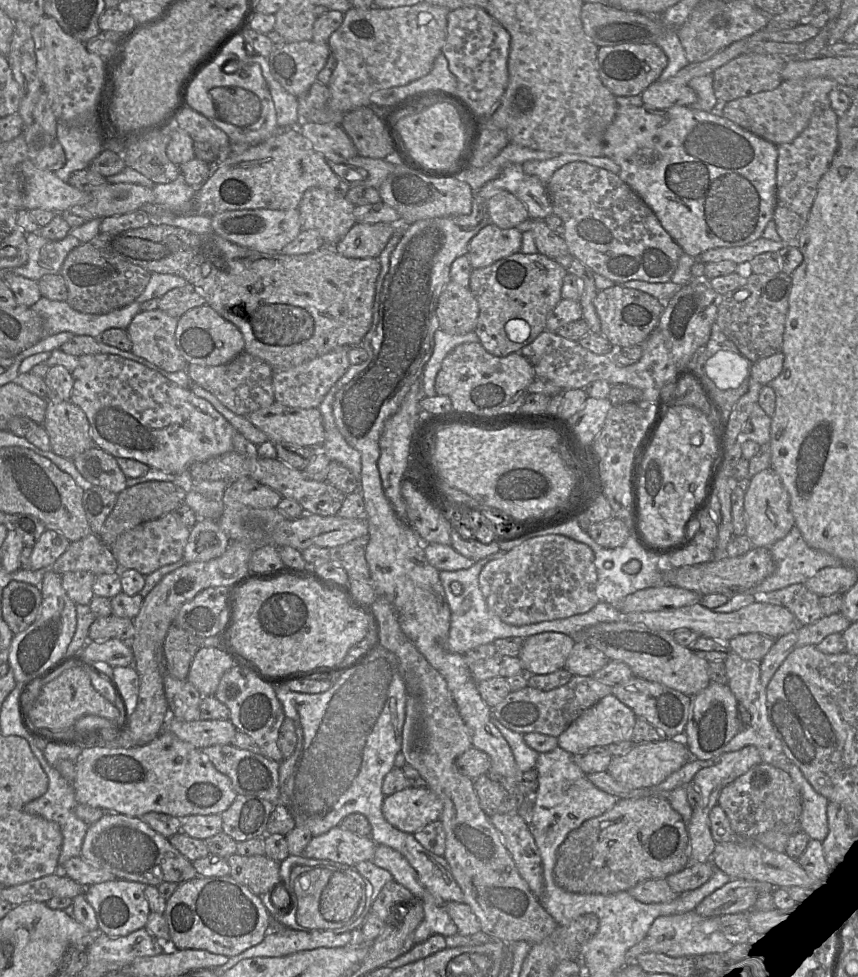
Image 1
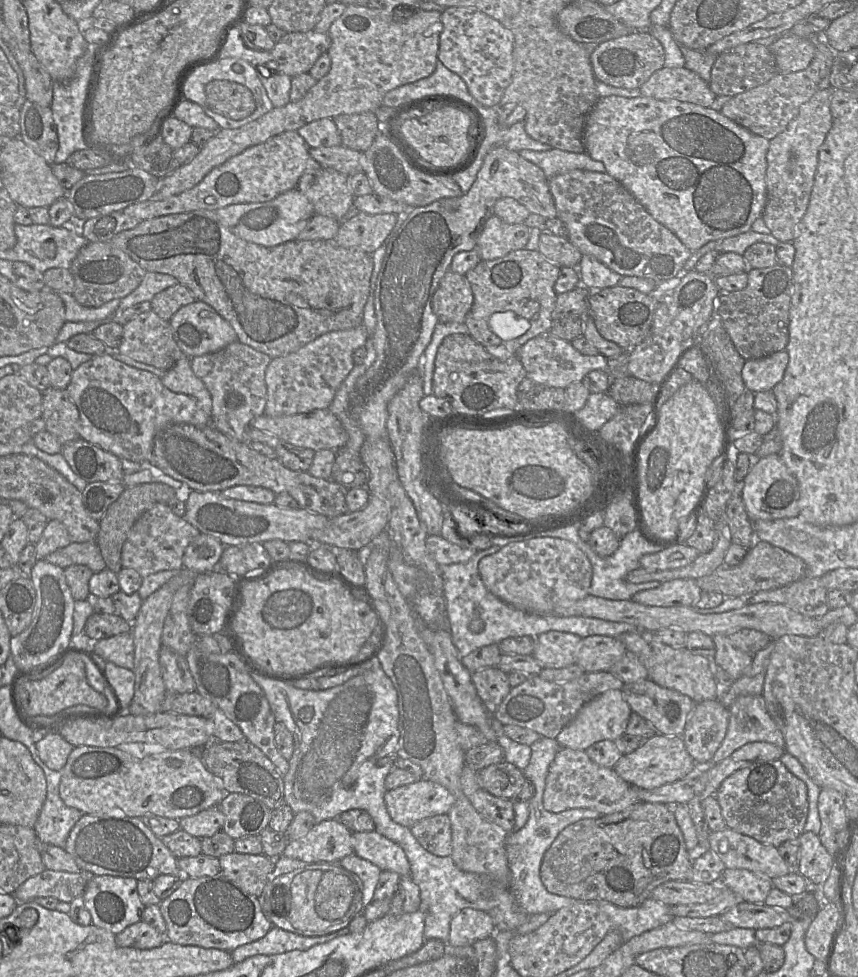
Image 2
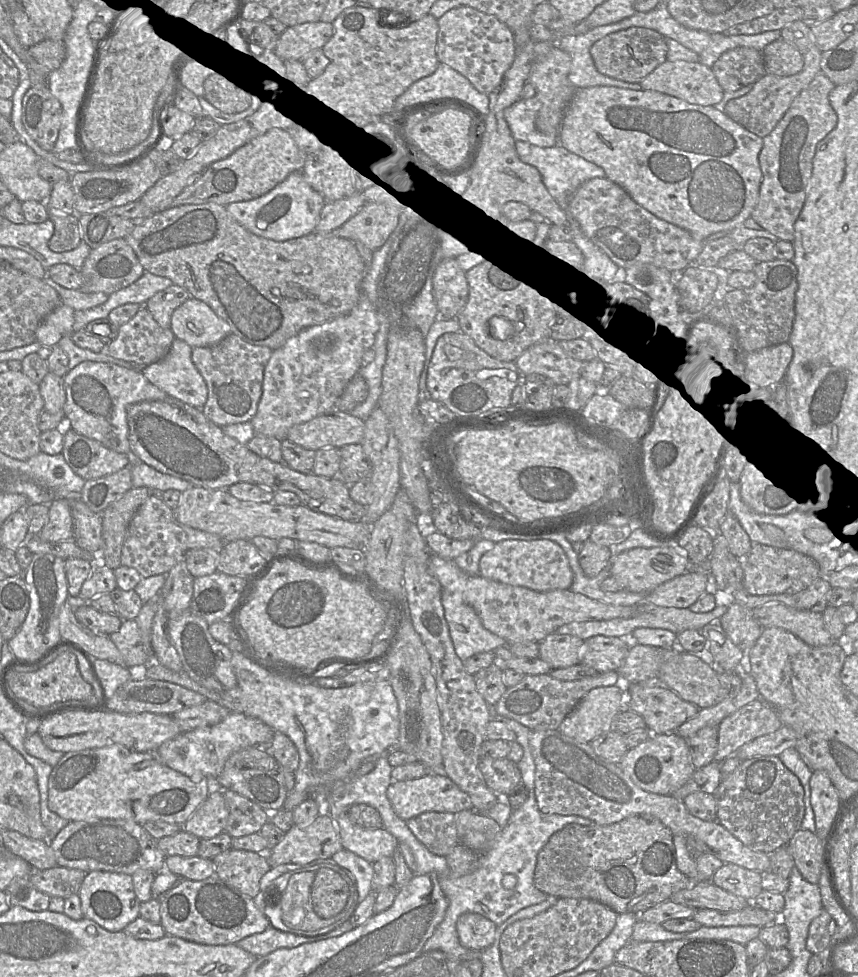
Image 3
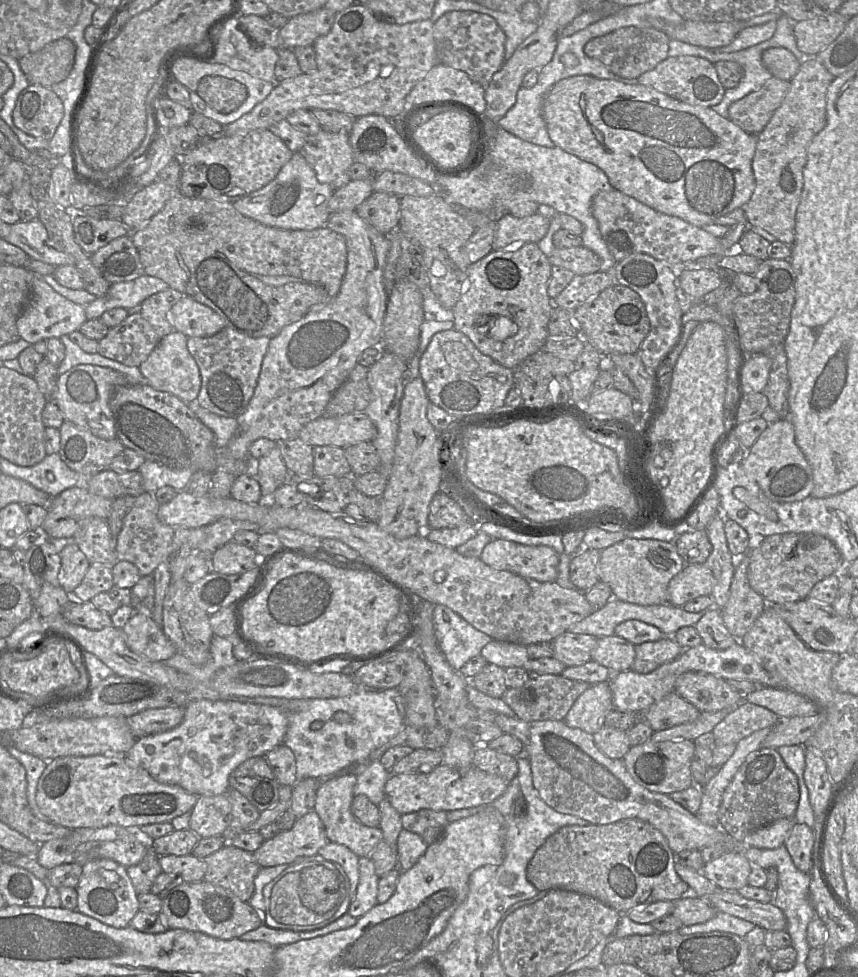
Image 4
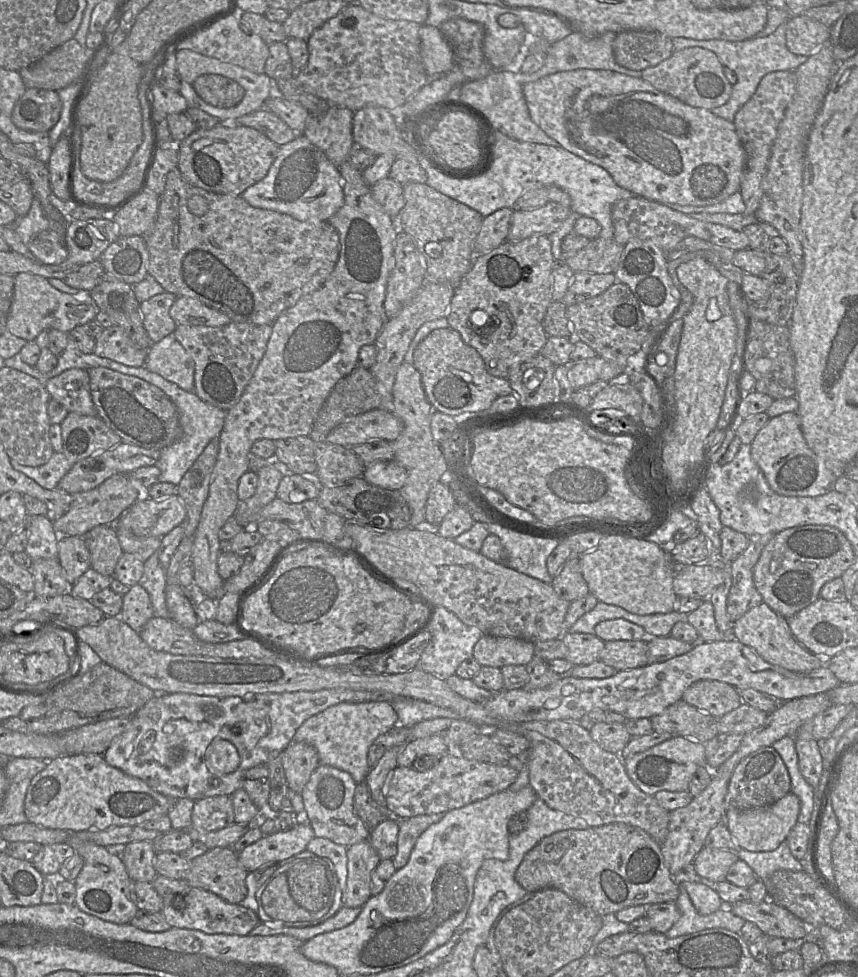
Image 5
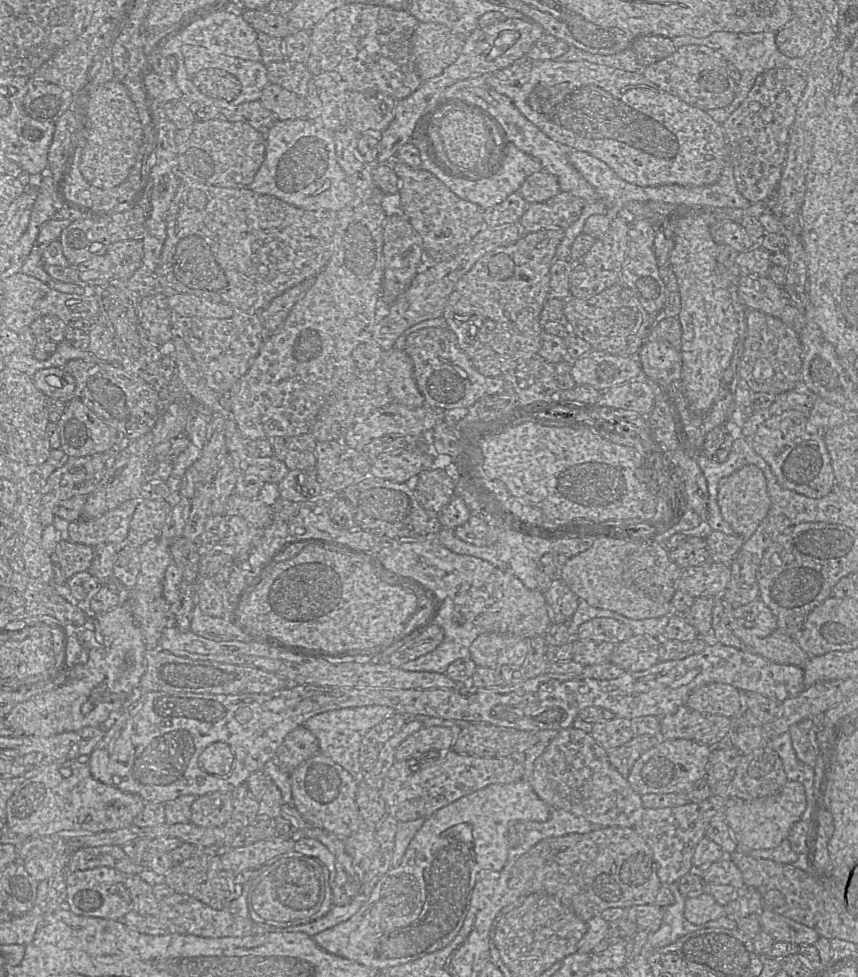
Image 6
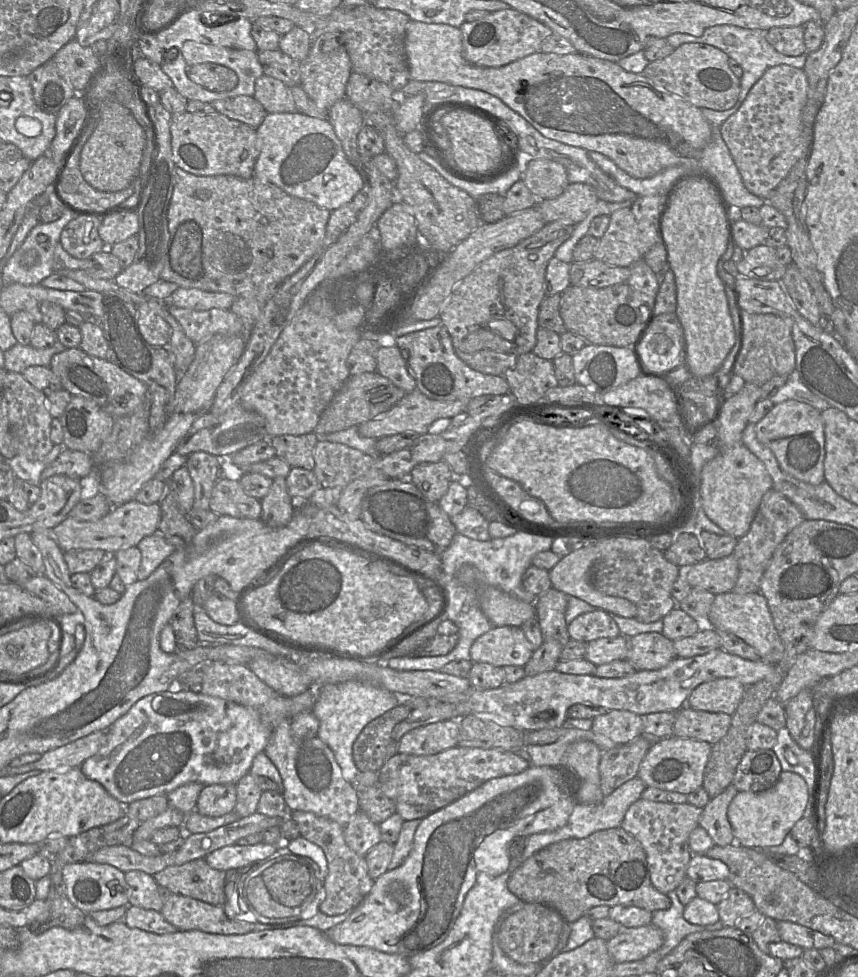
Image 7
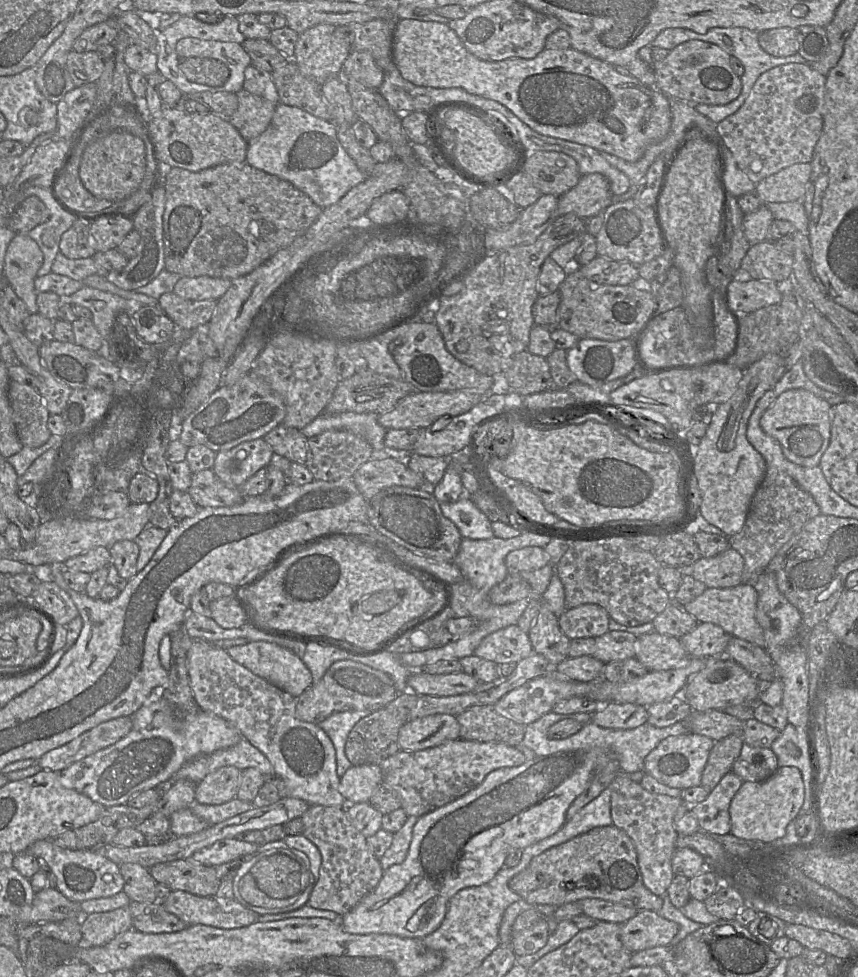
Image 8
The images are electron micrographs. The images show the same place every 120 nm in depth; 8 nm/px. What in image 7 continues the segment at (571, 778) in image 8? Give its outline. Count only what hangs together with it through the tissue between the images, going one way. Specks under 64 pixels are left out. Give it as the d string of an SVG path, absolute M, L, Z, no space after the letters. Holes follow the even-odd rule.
M529 766L519 774L484 782L421 819L405 861L376 879L367 897L349 917L324 933L331 941L340 945L365 946L385 953L399 954L408 959L434 948L446 939L453 928L478 874L483 872L497 877L507 871L510 862L508 843L516 836L530 836L563 827L575 805L570 779L560 767Z

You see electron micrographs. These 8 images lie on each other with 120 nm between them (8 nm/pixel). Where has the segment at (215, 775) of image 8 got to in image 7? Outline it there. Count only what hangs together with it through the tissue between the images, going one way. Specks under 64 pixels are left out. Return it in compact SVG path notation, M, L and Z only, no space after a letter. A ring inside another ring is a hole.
M212 784L201 790L194 811L208 817L219 817L234 810L236 785Z

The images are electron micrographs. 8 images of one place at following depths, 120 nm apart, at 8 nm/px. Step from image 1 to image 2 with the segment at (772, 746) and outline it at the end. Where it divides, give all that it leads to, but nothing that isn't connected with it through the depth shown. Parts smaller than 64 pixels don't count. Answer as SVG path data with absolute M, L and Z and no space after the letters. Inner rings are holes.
M719 634L712 638L716 650L713 665L722 667L736 681L750 667L753 656L735 648L729 636ZM762 695L740 696L728 709L727 732L712 758L714 764L752 742L767 742L785 748L784 737L769 715Z

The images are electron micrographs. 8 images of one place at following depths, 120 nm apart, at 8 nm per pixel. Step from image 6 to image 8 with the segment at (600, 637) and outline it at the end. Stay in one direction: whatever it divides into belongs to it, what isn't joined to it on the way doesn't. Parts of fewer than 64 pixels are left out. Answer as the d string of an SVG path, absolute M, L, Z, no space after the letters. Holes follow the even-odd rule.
M584 604L565 609L558 616L559 627L570 640L600 637L609 631L609 620L606 610L596 604Z

